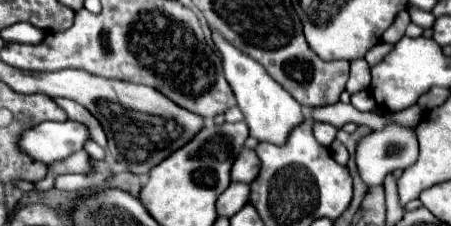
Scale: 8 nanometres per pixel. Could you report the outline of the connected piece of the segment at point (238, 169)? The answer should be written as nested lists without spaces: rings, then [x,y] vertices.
[[[242,149],[238,155],[234,167],[232,167],[232,181],[242,181],[242,183],[252,183],[260,171],[260,159],[254,149]]]

